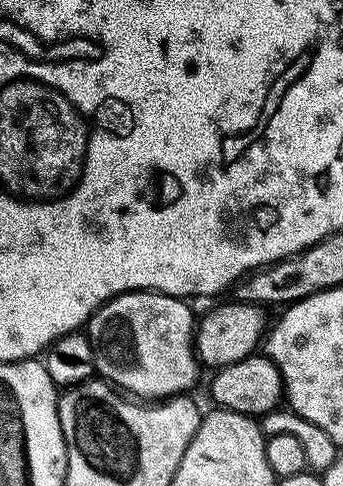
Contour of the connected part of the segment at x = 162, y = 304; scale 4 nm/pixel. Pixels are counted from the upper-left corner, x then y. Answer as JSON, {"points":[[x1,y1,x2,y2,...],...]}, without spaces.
{"points":[[126,292,103,305,89,321,96,373,108,384,143,402,162,402,190,393,199,380,201,365,195,350,197,315,187,304,190,303,186,299,160,292]]}

